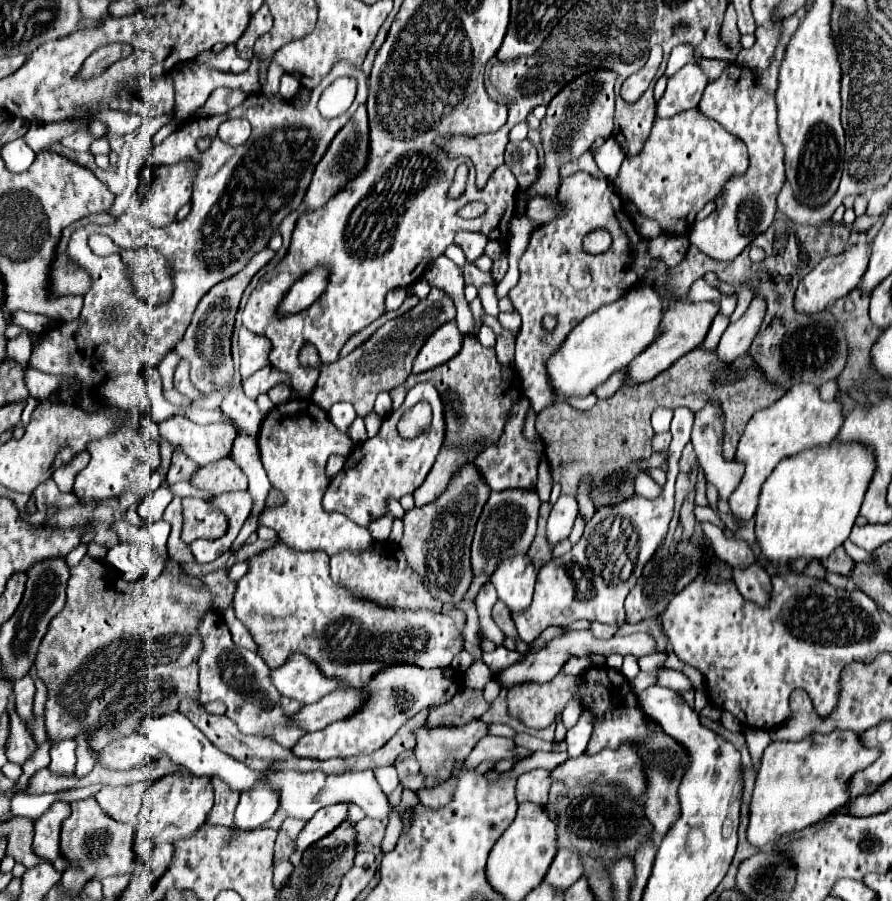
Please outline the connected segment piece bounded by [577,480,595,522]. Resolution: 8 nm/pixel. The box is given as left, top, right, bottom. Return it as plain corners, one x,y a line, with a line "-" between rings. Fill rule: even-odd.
587,480
579,486
579,496
577,496
577,502
579,502
579,512
581,512
583,520
587,522
587,520
595,514
593,502
591,502
591,498
589,498
589,482
587,482

